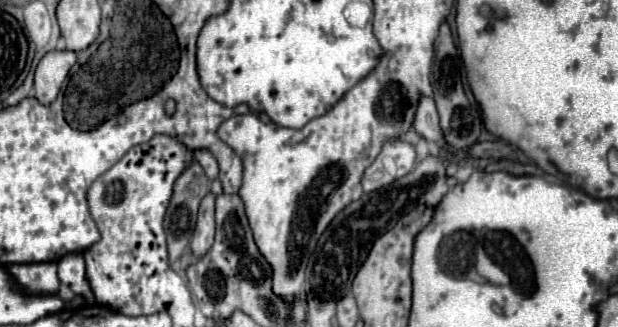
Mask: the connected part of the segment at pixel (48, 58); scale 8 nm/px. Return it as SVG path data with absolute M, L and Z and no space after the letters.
M50 51L40 59L34 75L36 99L40 103L48 105L56 99L74 61L76 61L74 51Z

